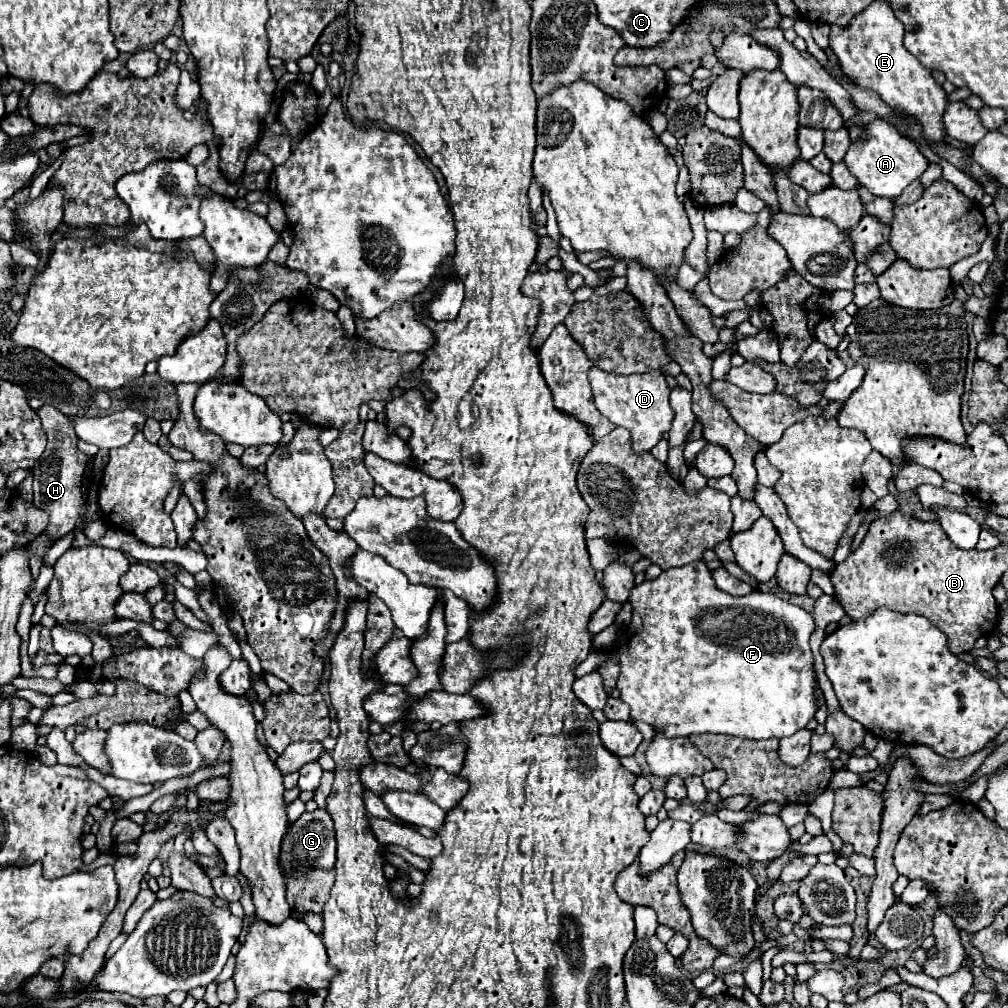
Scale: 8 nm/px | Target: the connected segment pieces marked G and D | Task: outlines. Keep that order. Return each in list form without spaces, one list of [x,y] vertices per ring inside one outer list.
[[[317,808],[315,812],[303,812],[299,820],[289,824],[281,840],[279,866],[283,876],[293,876],[293,878],[305,878],[317,868],[331,870],[335,866],[335,832],[333,832],[333,820],[327,810]]]
[[[595,366],[589,370],[589,382],[595,406],[603,412],[603,416],[607,416],[615,426],[631,432],[631,444],[635,454],[649,452],[665,436],[665,432],[671,430],[673,410],[669,406],[669,386],[661,370],[621,376]]]

